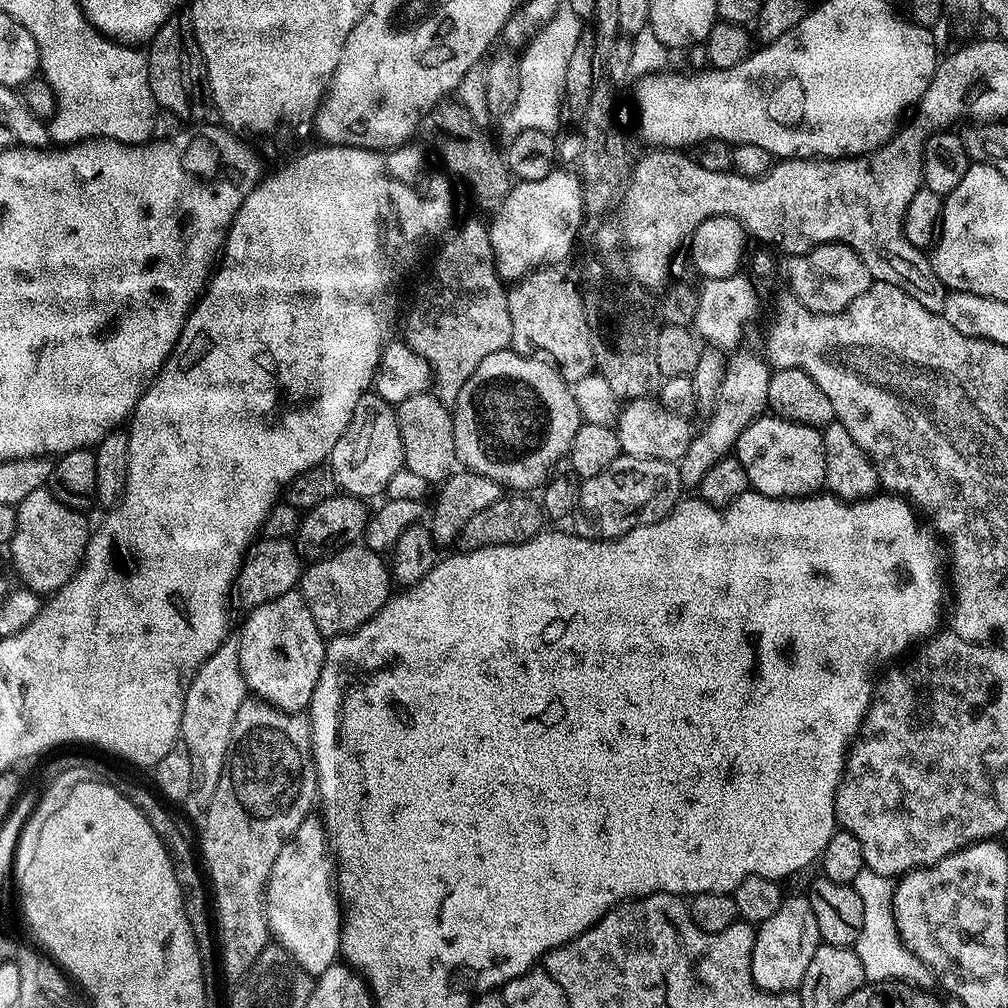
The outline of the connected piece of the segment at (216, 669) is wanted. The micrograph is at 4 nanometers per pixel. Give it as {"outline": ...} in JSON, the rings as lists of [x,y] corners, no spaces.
{"outline":[[[229,638],[217,652],[206,658],[204,665],[192,676],[184,699],[180,735],[194,766],[192,783],[197,797],[212,796],[218,786],[218,778],[222,778],[222,766],[230,746],[230,730],[234,730],[234,714],[238,714],[238,706],[242,706],[244,699],[246,689],[240,674],[238,644]]]}

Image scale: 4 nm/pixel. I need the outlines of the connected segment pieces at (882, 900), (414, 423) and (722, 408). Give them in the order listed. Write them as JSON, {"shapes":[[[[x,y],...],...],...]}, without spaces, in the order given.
{"shapes":[[[[864,867],[858,872],[853,888],[862,899],[863,926],[862,933],[853,944],[858,958],[862,959],[864,977],[871,983],[883,983],[891,980],[914,982],[926,972],[924,961],[917,957],[902,939],[894,913],[895,887],[891,879],[875,874]]],[[[435,391],[414,394],[406,402],[395,405],[398,430],[402,434],[404,467],[414,474],[426,478],[430,486],[439,486],[449,480],[457,471],[458,461],[454,446],[454,422],[449,405],[445,404]]],[[[740,352],[737,356],[727,357],[728,366],[724,371],[722,386],[716,395],[716,403],[710,409],[708,421],[704,429],[693,435],[686,454],[678,462],[680,482],[685,489],[699,489],[702,477],[710,471],[710,466],[735,449],[742,430],[746,430],[755,420],[765,415],[768,408],[769,365],[763,355],[755,356],[752,352]]]]}

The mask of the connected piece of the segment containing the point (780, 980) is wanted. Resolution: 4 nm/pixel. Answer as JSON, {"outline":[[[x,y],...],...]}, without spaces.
{"outline":[[[785,895],[778,911],[756,928],[752,977],[768,992],[791,992],[799,989],[802,974],[806,974],[806,966],[810,966],[810,958],[814,958],[814,950],[818,950],[820,943],[818,921],[814,919],[814,910],[810,910],[807,895]]]}

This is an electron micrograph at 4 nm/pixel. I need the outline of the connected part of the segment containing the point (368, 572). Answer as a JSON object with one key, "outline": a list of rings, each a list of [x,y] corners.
{"outline":[[[357,542],[321,555],[309,568],[307,565],[301,571],[298,591],[320,635],[331,638],[358,630],[371,616],[378,614],[378,610],[382,610],[390,595],[388,580],[390,584],[390,568],[385,557],[370,550],[363,542]]]}

